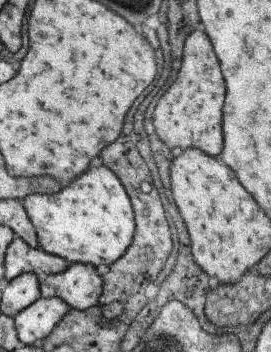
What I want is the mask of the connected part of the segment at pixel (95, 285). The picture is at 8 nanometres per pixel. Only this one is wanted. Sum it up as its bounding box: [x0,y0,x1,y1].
[39,263,103,311]

